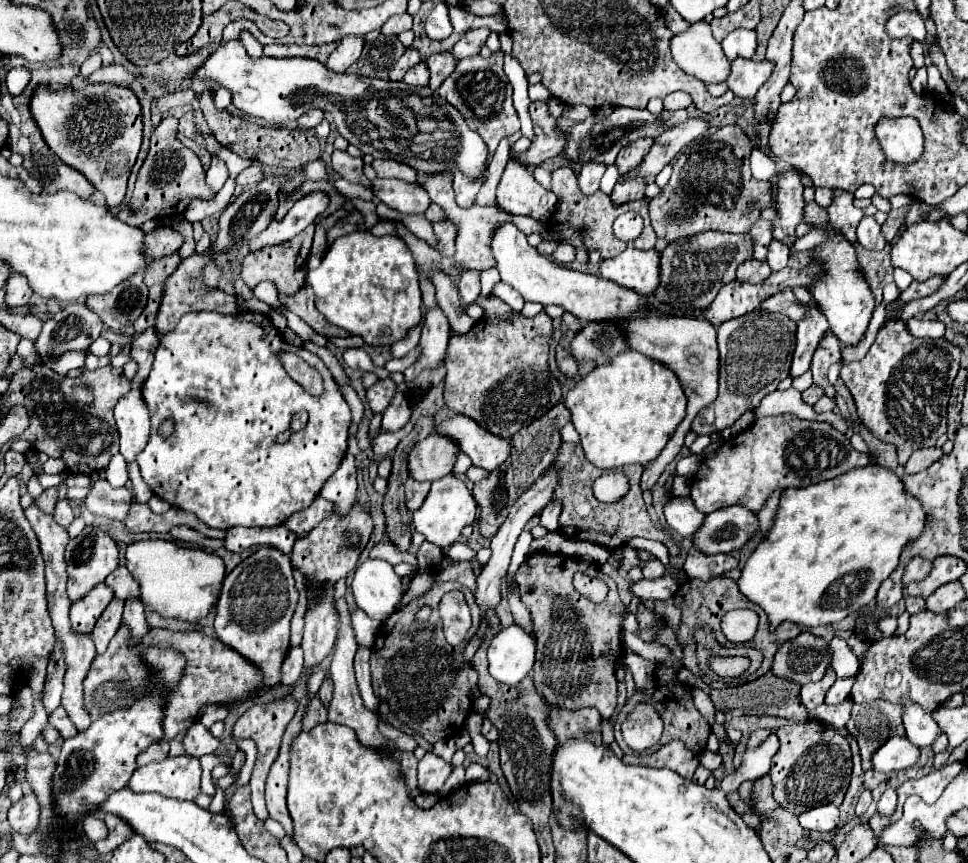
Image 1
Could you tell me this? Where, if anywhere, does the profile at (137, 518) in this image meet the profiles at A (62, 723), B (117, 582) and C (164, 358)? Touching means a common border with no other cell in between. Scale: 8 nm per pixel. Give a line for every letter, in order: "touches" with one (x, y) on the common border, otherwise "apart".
A: apart
B: apart
C: touches (198, 518)

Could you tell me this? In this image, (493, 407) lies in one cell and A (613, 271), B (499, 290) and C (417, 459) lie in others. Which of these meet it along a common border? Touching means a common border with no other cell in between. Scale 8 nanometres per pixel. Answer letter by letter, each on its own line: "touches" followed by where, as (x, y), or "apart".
A: apart
B: touches (504, 303)
C: apart

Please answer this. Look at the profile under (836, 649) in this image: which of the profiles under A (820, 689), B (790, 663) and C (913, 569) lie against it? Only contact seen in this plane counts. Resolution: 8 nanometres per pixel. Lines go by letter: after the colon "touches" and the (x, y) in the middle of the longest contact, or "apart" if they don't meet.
A: touches (834, 671)
B: touches (829, 654)
C: apart

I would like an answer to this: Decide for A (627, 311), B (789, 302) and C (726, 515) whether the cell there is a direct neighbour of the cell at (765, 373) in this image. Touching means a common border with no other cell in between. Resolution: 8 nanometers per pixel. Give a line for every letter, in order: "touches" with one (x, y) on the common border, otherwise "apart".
A: touches (718, 380)
B: touches (777, 313)
C: apart

